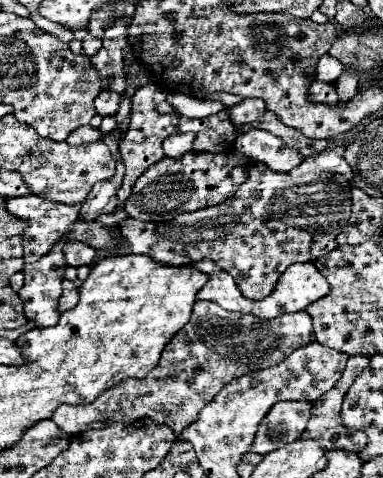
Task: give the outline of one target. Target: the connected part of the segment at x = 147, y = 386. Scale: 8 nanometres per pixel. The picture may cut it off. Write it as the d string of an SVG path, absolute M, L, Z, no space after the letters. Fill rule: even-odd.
M196 301L190 321L178 331L178 335L172 337L170 345L162 351L160 363L146 375L146 379L124 381L120 389L102 393L102 397L90 405L62 405L54 411L52 421L64 433L74 435L88 429L104 429L116 421L134 423L150 417L180 435L198 419L200 409L210 403L214 395L232 379L242 377L244 373L274 367L292 351L312 343L314 339L312 319L306 311L286 313L276 319L258 319L254 315L224 311L208 301Z

